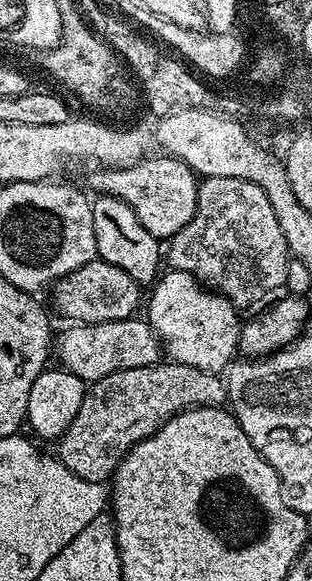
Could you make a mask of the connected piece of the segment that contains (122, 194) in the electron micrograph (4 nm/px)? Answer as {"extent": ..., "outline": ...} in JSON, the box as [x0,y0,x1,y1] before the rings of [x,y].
{"extent":[89,156,199,240],"outline":[[[161,156],[158,162],[148,162],[142,160],[133,162],[130,166],[114,166],[112,168],[94,169],[94,174],[90,176],[89,182],[97,189],[98,195],[114,194],[119,200],[123,200],[139,216],[139,224],[147,228],[159,240],[172,238],[175,232],[179,232],[193,219],[193,213],[197,207],[197,188],[199,185],[198,175],[187,164],[183,164],[178,158]]]}

